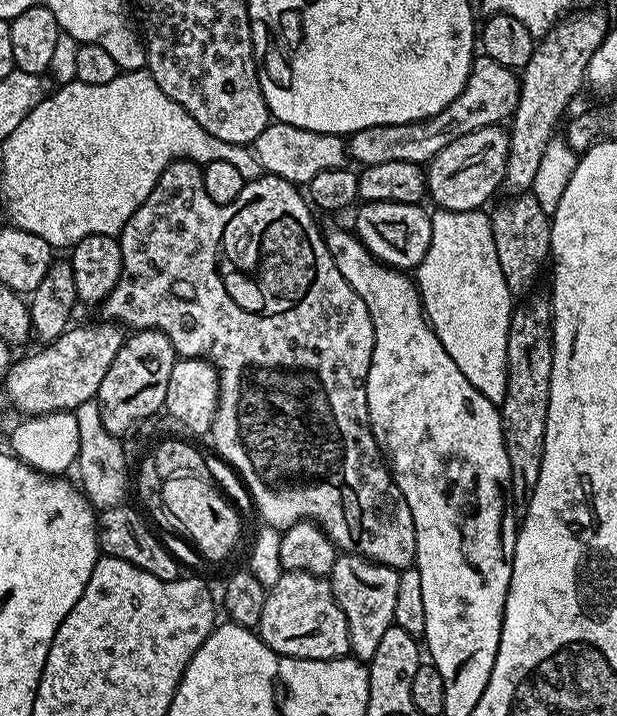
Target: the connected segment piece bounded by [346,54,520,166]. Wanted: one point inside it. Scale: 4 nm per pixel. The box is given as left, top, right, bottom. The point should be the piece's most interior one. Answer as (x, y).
(491, 94)

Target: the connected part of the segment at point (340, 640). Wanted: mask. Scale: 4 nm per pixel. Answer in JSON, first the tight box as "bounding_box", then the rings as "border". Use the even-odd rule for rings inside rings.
{"bounding_box":[258,571,350,660],"border":[[[284,571],[278,578],[278,582],[274,582],[274,586],[268,589],[266,606],[262,606],[262,618],[260,619],[258,635],[260,639],[266,642],[266,646],[270,646],[270,650],[274,650],[279,656],[293,656],[296,660],[338,660],[347,657],[350,652],[350,634],[346,626],[346,614],[342,614],[342,606],[338,606],[338,602],[334,598],[331,579],[323,576],[315,576],[309,572]]]}

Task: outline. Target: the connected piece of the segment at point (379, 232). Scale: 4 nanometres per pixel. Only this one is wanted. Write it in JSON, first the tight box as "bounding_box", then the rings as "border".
{"bounding_box":[354,200,432,270],"border":[[[383,200],[373,204],[361,203],[355,212],[354,231],[366,246],[366,250],[370,250],[370,254],[380,263],[387,264],[390,268],[415,270],[422,262],[422,258],[426,258],[426,250],[432,237],[432,218],[429,209],[424,209],[420,204]]]}

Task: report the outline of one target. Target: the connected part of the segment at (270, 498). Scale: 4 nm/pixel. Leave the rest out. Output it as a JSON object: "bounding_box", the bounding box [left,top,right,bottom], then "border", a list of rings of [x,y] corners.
{"bounding_box":[102,160,416,570],"border":[[[175,160],[173,164],[166,166],[166,170],[162,170],[146,202],[142,202],[142,206],[134,210],[134,214],[120,232],[118,239],[122,250],[122,274],[114,290],[110,290],[110,294],[102,302],[102,309],[104,308],[108,315],[105,317],[109,321],[121,326],[132,330],[153,328],[156,332],[166,334],[177,357],[210,357],[210,362],[216,367],[220,377],[220,403],[217,404],[212,419],[210,440],[216,443],[221,458],[229,460],[240,471],[241,478],[248,483],[248,492],[267,527],[283,530],[294,526],[299,520],[312,520],[323,528],[337,549],[348,554],[365,556],[375,564],[403,570],[416,563],[414,518],[410,514],[410,506],[406,506],[406,498],[402,498],[396,481],[392,478],[385,453],[380,451],[380,445],[376,443],[368,421],[366,382],[374,354],[374,322],[370,318],[370,310],[366,310],[366,302],[353,290],[350,282],[342,278],[342,270],[338,270],[332,249],[326,246],[321,225],[316,225],[312,212],[314,213],[313,205],[297,185],[291,184],[286,178],[267,174],[260,175],[257,180],[247,181],[242,194],[238,194],[234,202],[219,204],[210,198],[210,194],[206,194],[203,167],[193,160]]]}

